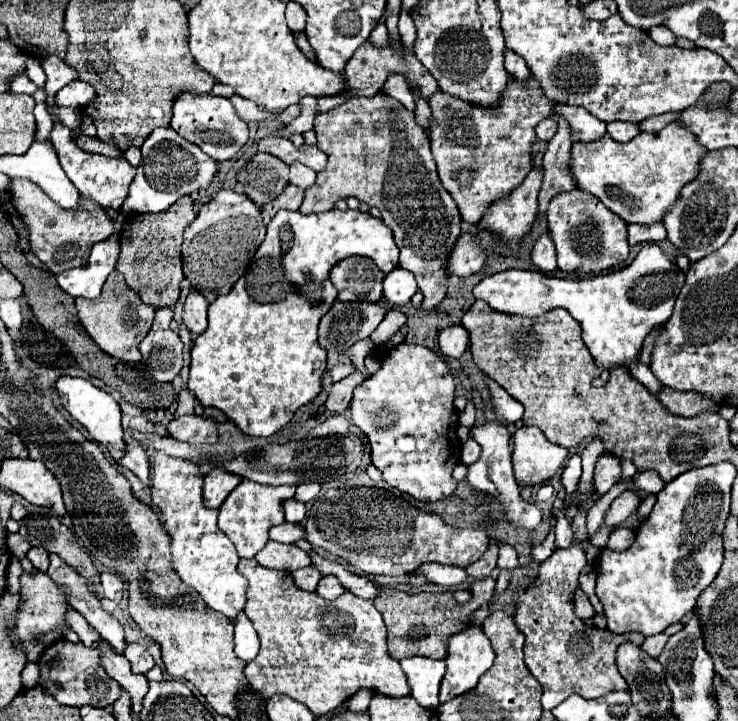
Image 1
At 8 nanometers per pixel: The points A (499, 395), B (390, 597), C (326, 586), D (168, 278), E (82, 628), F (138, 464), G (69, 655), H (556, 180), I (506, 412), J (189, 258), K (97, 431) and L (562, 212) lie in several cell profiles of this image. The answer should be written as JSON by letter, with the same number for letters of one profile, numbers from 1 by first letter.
{"A":1,"B":2,"C":3,"D":4,"E":5,"F":6,"G":7,"H":8,"I":1,"J":9,"K":10,"L":11}

